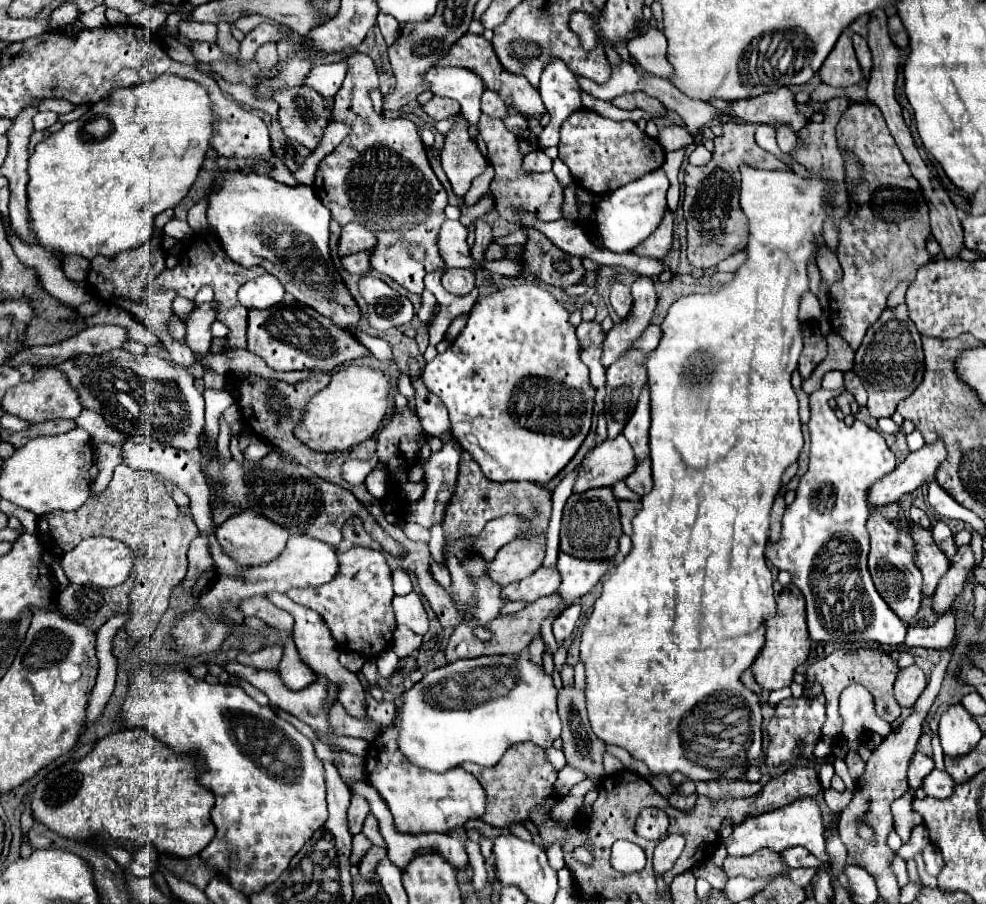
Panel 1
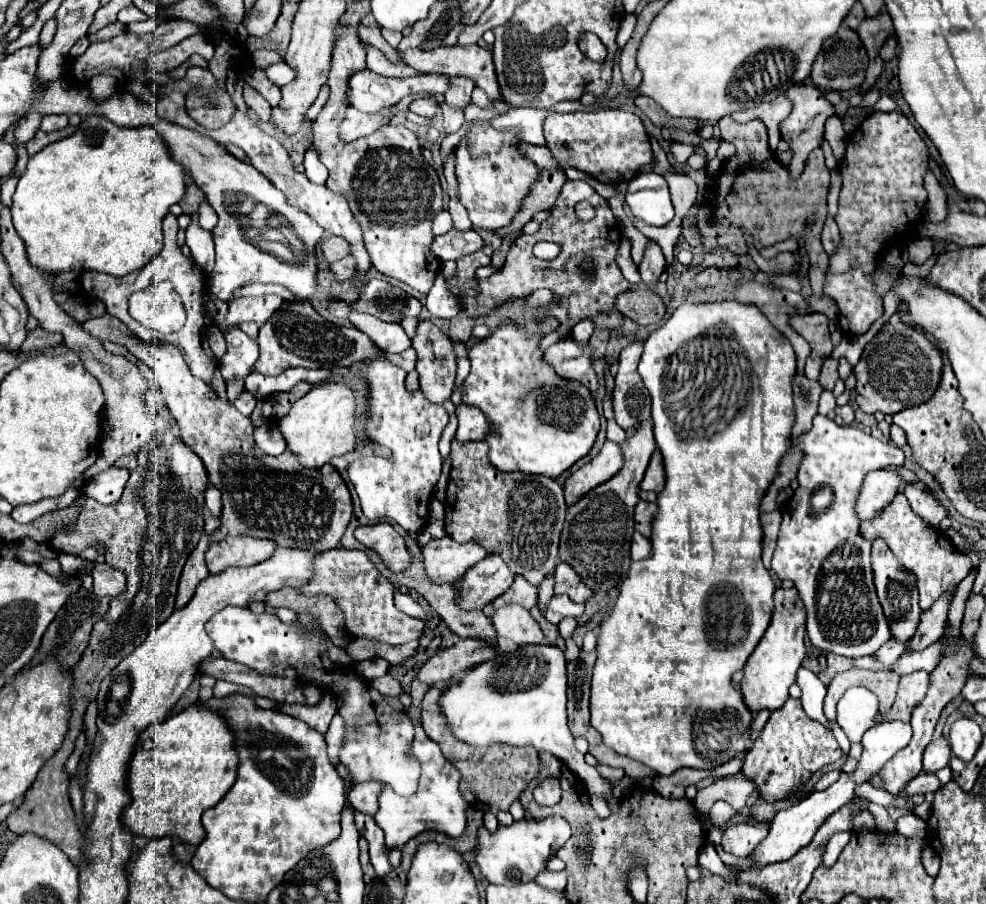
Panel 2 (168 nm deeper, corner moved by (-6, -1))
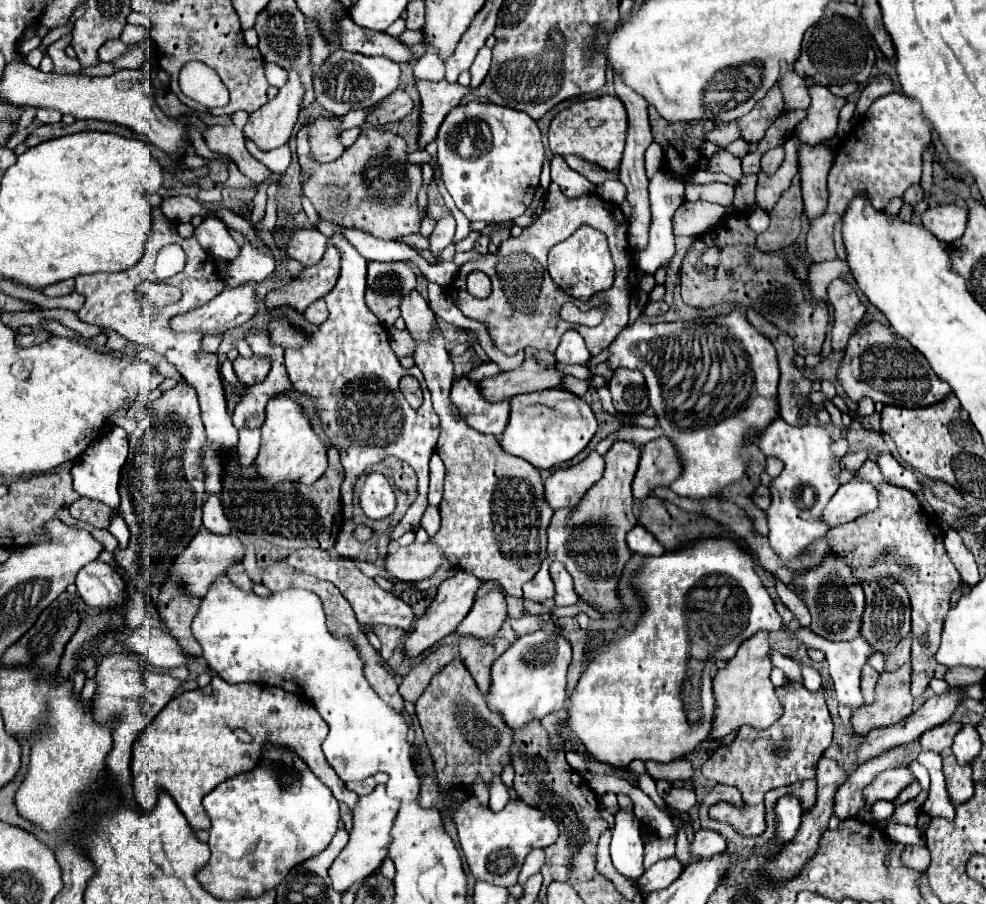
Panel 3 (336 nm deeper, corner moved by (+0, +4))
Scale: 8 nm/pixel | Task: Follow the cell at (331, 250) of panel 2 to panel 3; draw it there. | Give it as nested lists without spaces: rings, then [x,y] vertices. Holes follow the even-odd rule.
[[[297,229],[293,231],[283,245],[283,251],[297,259],[301,265],[309,267],[319,263],[319,259],[323,257],[323,251],[327,247],[327,237],[323,233],[319,233],[317,229]]]

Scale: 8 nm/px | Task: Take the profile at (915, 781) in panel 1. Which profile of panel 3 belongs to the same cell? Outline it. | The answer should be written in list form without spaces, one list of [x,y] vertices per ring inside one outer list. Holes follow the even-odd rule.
[[[947,721],[939,727],[933,727],[929,731],[925,731],[921,735],[921,745],[923,749],[931,749],[935,753],[945,753],[949,751],[951,743],[953,743],[953,737],[955,737],[955,731],[959,731],[959,727],[963,727],[963,723],[955,723],[955,721]]]

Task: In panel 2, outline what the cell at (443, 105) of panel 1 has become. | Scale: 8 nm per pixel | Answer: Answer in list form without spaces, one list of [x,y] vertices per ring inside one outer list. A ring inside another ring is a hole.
[[[415,98],[409,104],[409,110],[419,114],[419,116],[433,118],[437,114],[437,110],[439,110],[439,102],[437,102],[437,98]]]

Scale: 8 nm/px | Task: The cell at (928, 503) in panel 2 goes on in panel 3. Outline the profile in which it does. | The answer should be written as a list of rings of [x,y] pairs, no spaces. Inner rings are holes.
[[[891,453],[877,455],[877,465],[879,465],[879,469],[881,469],[881,473],[883,473],[883,477],[885,477],[887,483],[899,485],[899,487],[907,487],[909,491],[915,491],[915,495],[919,497],[919,501],[925,503],[925,497],[919,491],[917,475],[913,471],[909,471],[907,467],[903,467],[901,463],[897,463]]]

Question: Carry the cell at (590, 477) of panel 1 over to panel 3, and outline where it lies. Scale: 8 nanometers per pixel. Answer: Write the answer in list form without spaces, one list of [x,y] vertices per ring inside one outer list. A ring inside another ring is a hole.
[[[591,451],[581,463],[559,469],[545,479],[545,499],[553,511],[559,507],[575,507],[587,489],[601,479],[605,461],[597,451]]]

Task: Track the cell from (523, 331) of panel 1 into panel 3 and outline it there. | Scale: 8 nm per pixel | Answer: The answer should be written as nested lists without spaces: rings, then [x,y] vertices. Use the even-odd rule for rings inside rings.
[[[515,395],[509,401],[511,401],[511,417],[499,443],[507,453],[523,457],[537,469],[551,469],[557,463],[573,459],[577,453],[581,453],[587,447],[587,443],[597,431],[595,415],[583,399],[581,399],[581,417],[575,419],[565,419],[563,415],[559,415],[557,411],[545,405],[525,401],[523,395]]]

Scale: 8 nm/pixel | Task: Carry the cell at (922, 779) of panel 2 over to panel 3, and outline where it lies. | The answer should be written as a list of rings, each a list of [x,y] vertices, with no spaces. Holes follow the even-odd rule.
[[[907,767],[883,771],[883,775],[875,777],[875,783],[871,783],[871,787],[863,789],[863,797],[869,805],[877,801],[893,801],[899,795],[899,791],[907,787],[911,781],[913,781],[913,773]]]

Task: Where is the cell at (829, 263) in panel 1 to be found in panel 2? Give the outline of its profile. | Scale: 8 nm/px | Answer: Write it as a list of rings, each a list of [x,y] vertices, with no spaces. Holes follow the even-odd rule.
[[[827,218],[825,220],[825,226],[823,226],[823,232],[821,232],[821,242],[823,242],[823,248],[829,256],[833,256],[833,252],[837,250],[839,246],[839,230],[837,230],[837,224],[833,218]]]

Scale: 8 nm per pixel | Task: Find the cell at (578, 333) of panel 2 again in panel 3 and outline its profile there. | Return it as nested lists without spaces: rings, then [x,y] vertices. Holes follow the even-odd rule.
[[[567,331],[563,337],[561,337],[561,343],[555,351],[555,357],[559,363],[565,363],[565,365],[571,365],[571,363],[579,363],[583,365],[591,355],[585,347],[585,341],[583,337],[577,333],[577,331]]]

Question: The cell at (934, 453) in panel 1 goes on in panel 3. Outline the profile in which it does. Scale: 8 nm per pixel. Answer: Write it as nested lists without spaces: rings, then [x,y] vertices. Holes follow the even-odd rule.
[[[853,477],[849,483],[841,485],[839,491],[831,497],[827,507],[823,509],[821,519],[829,527],[837,527],[857,519],[867,511],[873,511],[875,507],[877,507],[875,489],[867,481]]]

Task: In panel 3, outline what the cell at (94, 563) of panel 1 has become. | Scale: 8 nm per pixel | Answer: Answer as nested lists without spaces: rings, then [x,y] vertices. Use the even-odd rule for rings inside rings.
[[[103,561],[89,563],[77,573],[77,593],[91,609],[117,611],[127,601],[123,579]]]

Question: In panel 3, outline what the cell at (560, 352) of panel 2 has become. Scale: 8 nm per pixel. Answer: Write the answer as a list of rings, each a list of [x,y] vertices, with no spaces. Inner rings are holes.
[[[527,359],[519,369],[497,373],[493,377],[483,377],[479,381],[479,391],[489,403],[509,399],[513,395],[553,389],[559,385],[561,375],[555,365],[539,365],[535,359]]]

